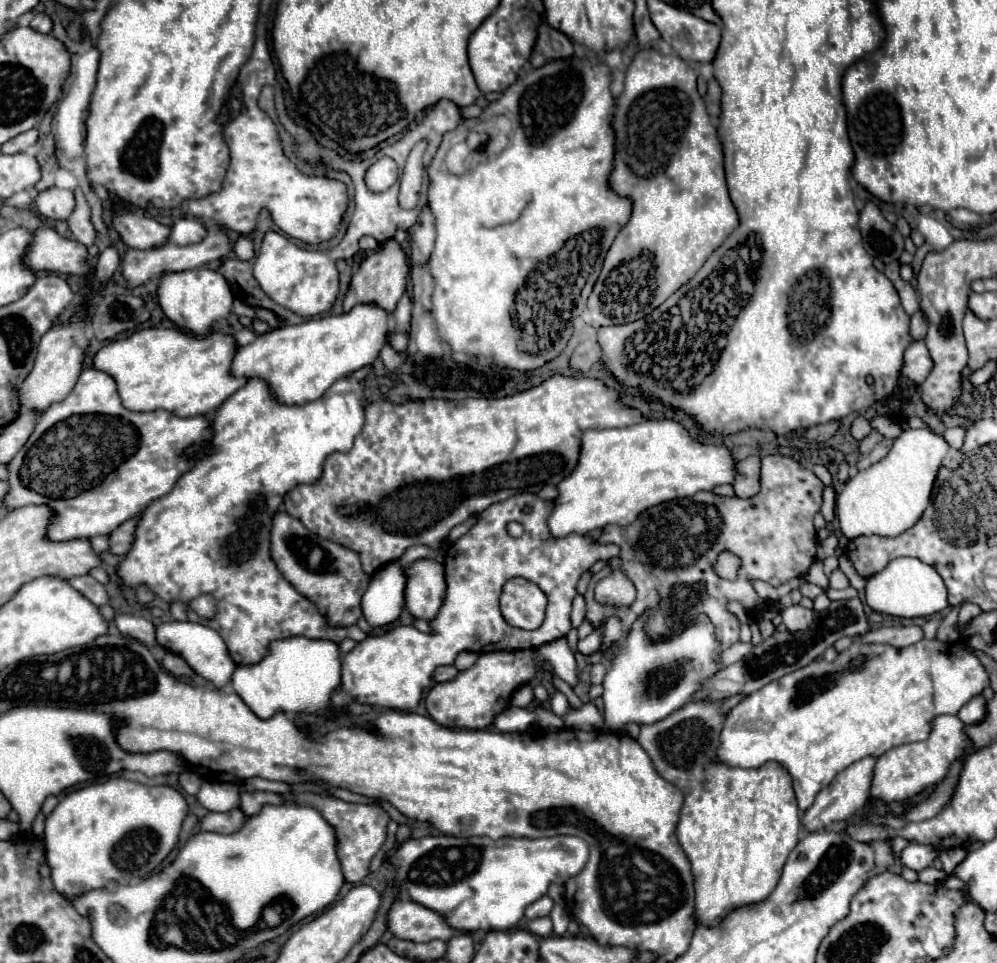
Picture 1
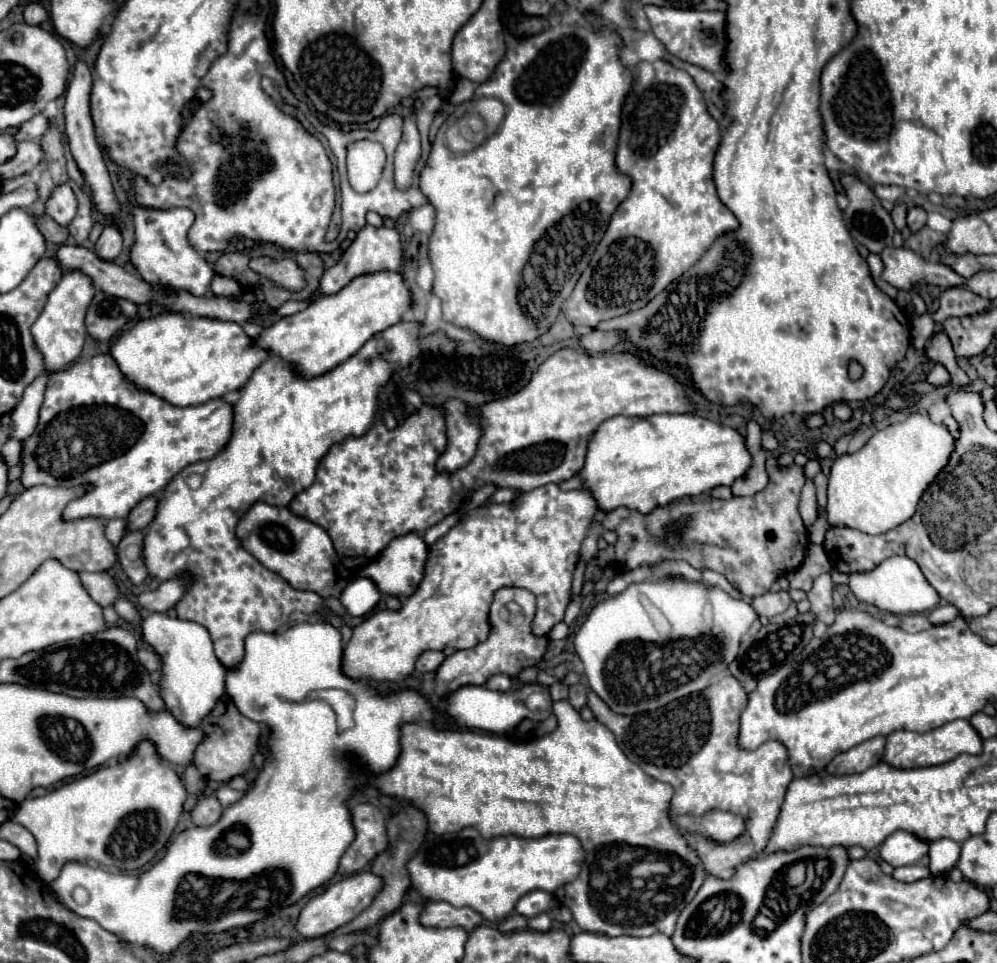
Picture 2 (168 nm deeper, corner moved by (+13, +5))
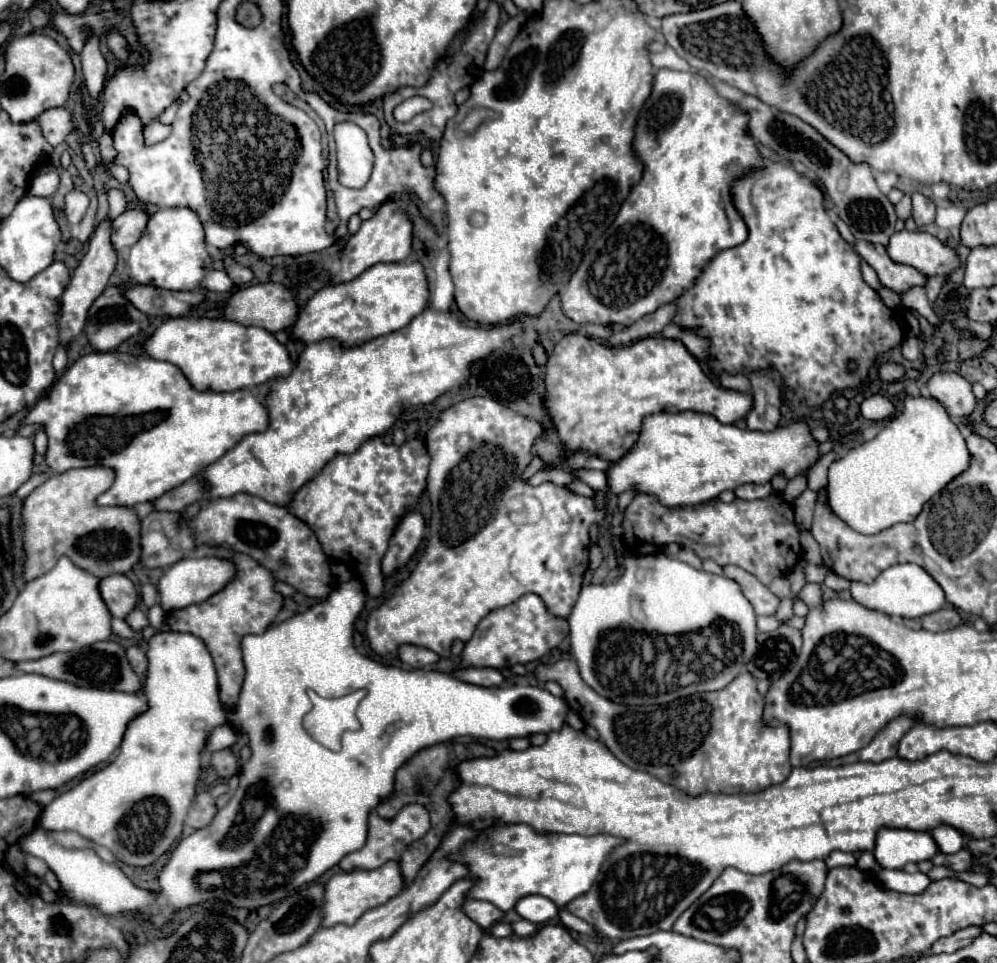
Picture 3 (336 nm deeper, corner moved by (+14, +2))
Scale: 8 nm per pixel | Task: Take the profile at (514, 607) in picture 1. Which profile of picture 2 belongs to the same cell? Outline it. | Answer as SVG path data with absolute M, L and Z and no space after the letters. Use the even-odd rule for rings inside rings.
M517 587L499 589L495 593L489 611L489 625L491 625L489 637L471 649L455 651L451 657L443 661L443 665L437 669L435 693L443 697L449 691L455 691L463 685L485 685L485 681L495 673L505 673L513 677L521 673L523 667L537 665L547 651L549 639L539 637L531 631L533 617L535 617L535 595L531 591L517 589Z

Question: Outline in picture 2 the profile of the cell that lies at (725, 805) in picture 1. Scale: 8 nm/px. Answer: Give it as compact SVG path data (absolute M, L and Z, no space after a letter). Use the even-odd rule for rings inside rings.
M727 675L699 693L671 701L663 709L637 715L613 713L599 695L587 689L587 707L599 723L607 725L621 751L633 763L637 763L647 775L673 785L675 795L671 801L671 813L735 809L735 813L747 813L747 817L751 817L747 837L735 841L735 845L711 845L711 841L691 837L691 845L699 849L699 857L703 857L709 875L719 873L719 877L731 877L735 865L759 855L759 849L763 849L767 837L771 837L771 825L775 825L779 801L783 801L787 781L791 781L793 773L787 761L787 749L781 741L765 741L753 751L739 747L739 717L747 707L747 693L741 681Z

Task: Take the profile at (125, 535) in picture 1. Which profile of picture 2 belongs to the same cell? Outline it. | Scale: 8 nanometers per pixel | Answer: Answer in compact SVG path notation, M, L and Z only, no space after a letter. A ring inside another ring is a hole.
M157 497L143 499L131 513L129 513L129 531L131 529L145 529L157 513Z

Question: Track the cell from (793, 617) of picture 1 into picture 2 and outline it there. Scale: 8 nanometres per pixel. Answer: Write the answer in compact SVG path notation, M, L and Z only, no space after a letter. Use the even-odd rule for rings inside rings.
M769 591L763 595L751 597L751 607L757 611L757 615L763 617L775 617L783 613L791 603L791 597L787 591Z

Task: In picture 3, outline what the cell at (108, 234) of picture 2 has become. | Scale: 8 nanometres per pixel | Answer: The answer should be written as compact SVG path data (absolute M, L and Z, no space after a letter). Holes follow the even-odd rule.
M140 206L120 214L118 218L114 218L112 236L110 236L114 250L122 250L122 248L132 246L140 238L142 230L146 226L146 220L148 220L148 214Z

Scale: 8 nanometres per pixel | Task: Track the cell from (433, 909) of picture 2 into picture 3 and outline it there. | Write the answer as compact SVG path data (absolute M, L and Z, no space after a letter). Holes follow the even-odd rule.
M466 898L466 902L462 904L462 910L466 912L466 916L470 916L470 920L474 920L484 930L490 930L504 916L504 912L500 912L490 902L472 900L472 898Z

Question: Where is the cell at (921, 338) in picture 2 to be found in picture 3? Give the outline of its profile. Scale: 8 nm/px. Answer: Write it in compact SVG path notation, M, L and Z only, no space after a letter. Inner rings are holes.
M932 276L932 278L928 280L928 284L926 284L926 294L928 294L928 300L930 300L932 304L936 302L938 292L940 292L940 288L942 288L944 282L946 282L944 276Z

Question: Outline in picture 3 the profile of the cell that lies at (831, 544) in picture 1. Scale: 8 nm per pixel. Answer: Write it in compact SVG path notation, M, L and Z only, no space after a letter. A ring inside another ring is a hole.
M828 452L826 456L822 456L810 470L808 470L808 488L818 492L822 488L826 488L826 474L828 474L828 468L830 464L834 462L836 454L834 452Z

